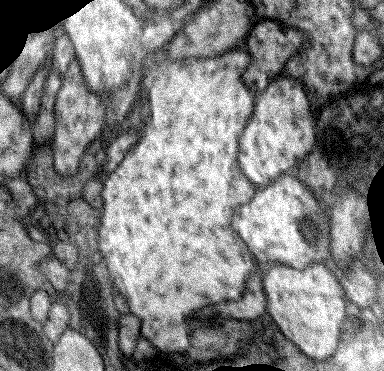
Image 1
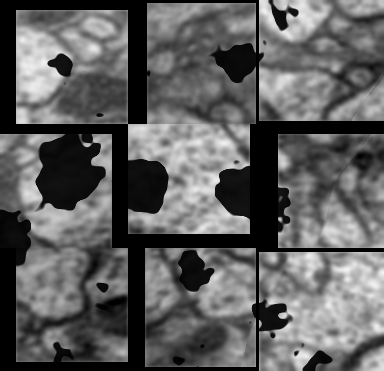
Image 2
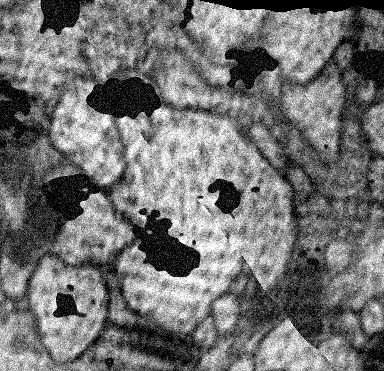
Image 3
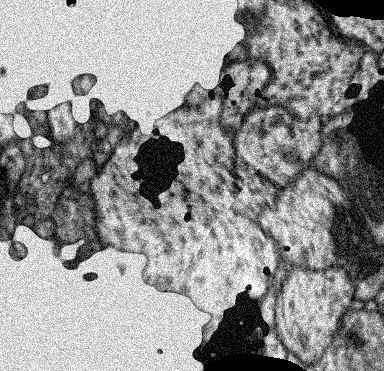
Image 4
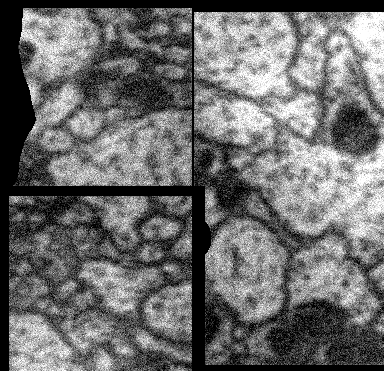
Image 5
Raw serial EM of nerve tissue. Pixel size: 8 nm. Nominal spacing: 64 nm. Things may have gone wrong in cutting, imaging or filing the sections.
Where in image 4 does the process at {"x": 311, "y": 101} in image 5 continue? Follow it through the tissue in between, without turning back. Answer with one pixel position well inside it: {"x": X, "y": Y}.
{"x": 242, "y": 83}

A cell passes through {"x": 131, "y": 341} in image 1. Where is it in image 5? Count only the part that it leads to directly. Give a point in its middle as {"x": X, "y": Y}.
{"x": 87, "y": 124}

